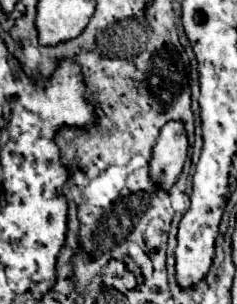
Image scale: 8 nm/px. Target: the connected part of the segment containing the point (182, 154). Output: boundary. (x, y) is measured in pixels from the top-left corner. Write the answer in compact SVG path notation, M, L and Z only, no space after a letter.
M168 122L160 130L158 144L152 150L150 178L164 190L170 190L182 172L188 154L188 138L182 122Z

